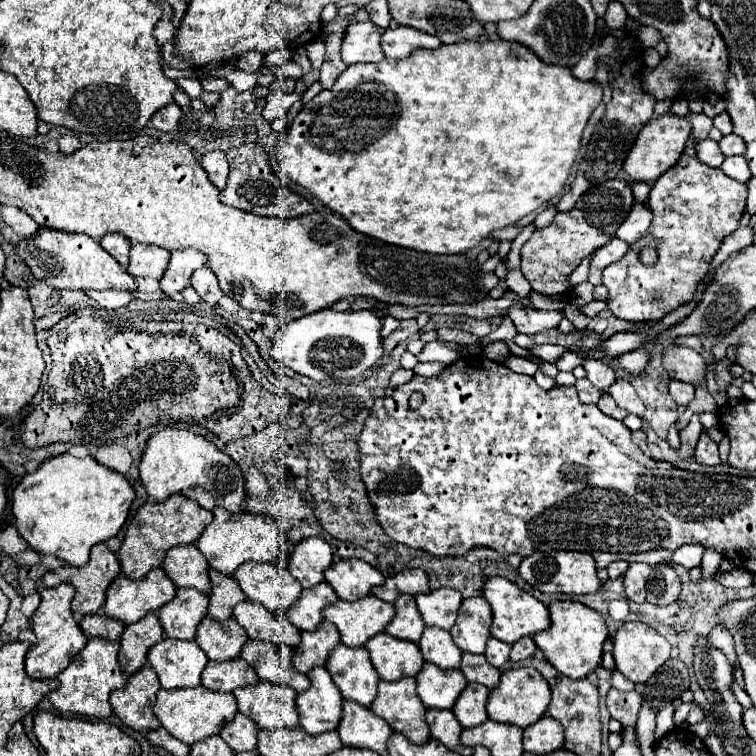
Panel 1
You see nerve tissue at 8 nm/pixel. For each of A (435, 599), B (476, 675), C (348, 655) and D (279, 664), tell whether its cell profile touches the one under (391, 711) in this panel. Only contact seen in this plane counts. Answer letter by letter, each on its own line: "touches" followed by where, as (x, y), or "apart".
A: apart
B: apart
C: touches (376, 694)
D: apart

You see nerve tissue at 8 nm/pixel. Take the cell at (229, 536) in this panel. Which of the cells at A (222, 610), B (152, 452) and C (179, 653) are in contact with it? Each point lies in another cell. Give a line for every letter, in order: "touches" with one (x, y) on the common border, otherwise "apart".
A: touches (220, 572)
B: touches (228, 510)
C: apart

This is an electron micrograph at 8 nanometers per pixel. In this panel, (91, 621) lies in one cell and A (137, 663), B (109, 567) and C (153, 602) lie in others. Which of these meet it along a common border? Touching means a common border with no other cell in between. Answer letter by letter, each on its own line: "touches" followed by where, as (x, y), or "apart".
A: touches (122, 633)
B: touches (89, 614)
C: touches (113, 617)

